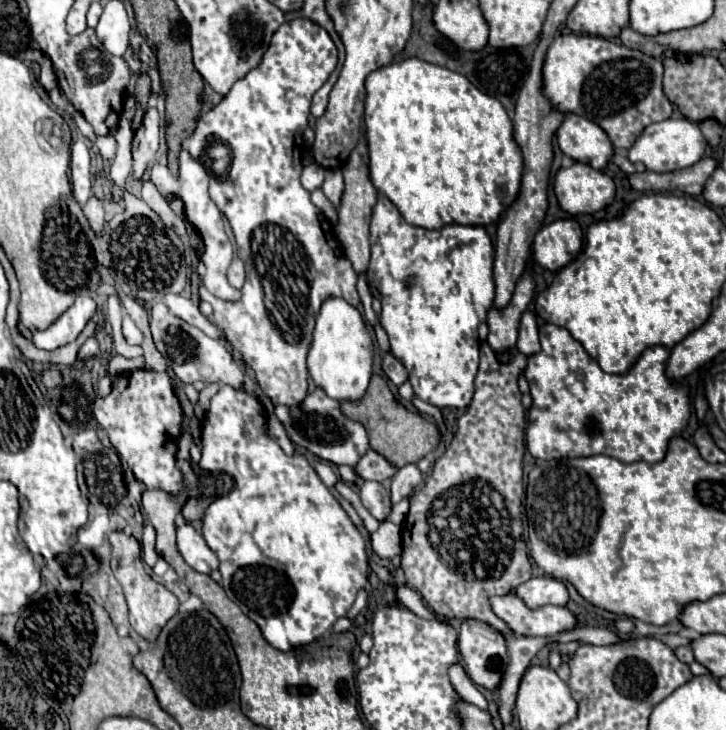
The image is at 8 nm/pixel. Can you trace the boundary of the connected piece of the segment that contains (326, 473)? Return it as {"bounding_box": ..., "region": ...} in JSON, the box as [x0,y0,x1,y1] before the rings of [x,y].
{"bounding_box":[314,462,338,488],"region":[[[316,462],[316,464],[314,464],[314,470],[316,470],[316,474],[322,478],[322,482],[324,482],[328,488],[334,488],[334,484],[338,482],[338,478],[336,478],[332,466],[328,466],[326,462]]]}

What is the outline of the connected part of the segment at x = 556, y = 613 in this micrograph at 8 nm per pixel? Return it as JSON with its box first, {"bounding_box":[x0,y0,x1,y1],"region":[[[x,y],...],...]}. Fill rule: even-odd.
{"bounding_box":[490,592,578,636],"region":[[[512,592],[506,596],[494,596],[490,602],[494,614],[520,636],[552,636],[578,626],[576,616],[566,606],[546,604],[532,610]]]}

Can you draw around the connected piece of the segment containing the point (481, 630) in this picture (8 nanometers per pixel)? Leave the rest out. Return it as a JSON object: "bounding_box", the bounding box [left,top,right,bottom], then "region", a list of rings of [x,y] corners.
{"bounding_box":[458,618,508,692],"region":[[[470,618],[460,626],[458,648],[472,682],[492,692],[508,664],[508,648],[502,634],[486,622]]]}

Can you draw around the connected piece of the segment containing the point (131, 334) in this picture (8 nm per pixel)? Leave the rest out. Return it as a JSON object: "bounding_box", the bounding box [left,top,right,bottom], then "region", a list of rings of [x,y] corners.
{"bounding_box":[122,316,142,345],"region":[[[126,316],[126,318],[124,318],[122,332],[126,341],[130,342],[131,345],[142,344],[142,332],[136,328],[136,324],[132,322],[132,318],[130,318],[130,316]]]}

